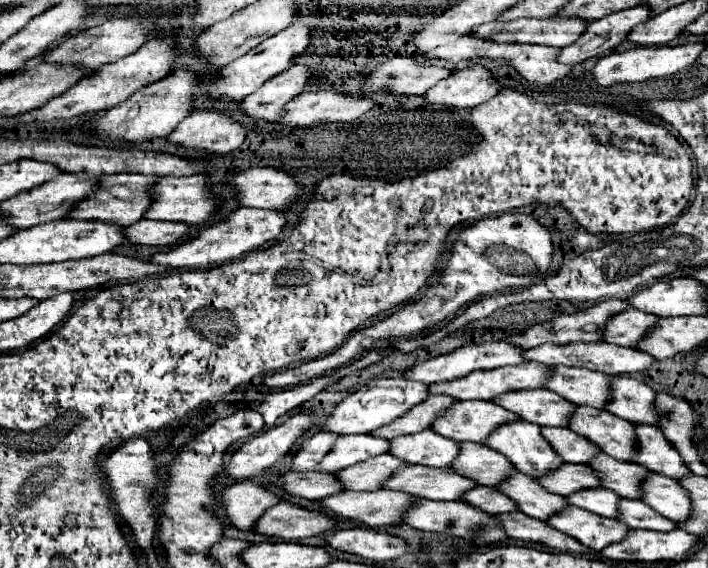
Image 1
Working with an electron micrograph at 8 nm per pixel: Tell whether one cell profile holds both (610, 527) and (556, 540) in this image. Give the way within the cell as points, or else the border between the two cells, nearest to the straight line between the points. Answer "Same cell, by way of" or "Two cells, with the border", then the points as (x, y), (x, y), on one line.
Two cells, with the border (546, 521), (546, 524), (552, 526), (553, 529), (575, 538), (581, 545), (598, 552)

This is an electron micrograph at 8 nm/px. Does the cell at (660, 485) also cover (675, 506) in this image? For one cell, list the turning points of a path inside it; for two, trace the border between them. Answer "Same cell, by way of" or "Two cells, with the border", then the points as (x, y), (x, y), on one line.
Same cell, by way of (664, 492), (670, 499)

